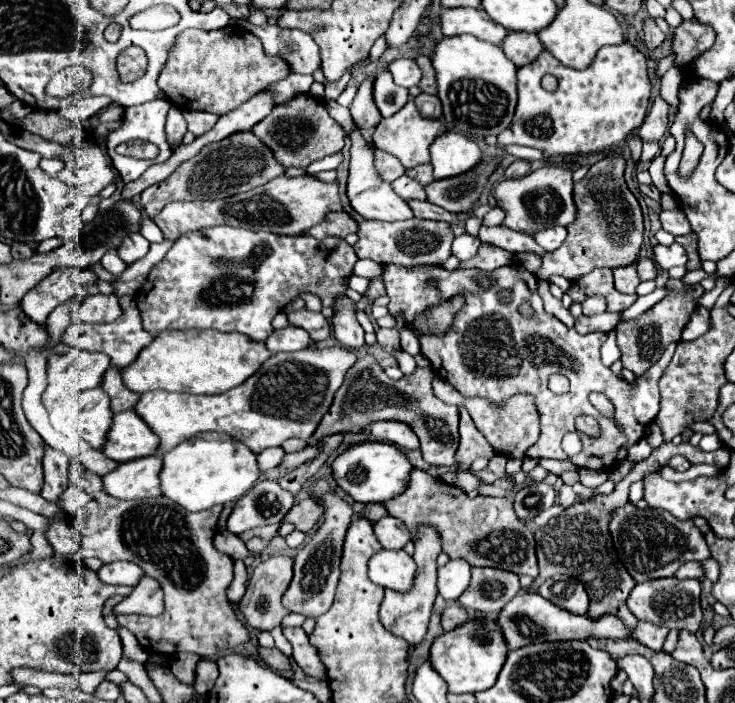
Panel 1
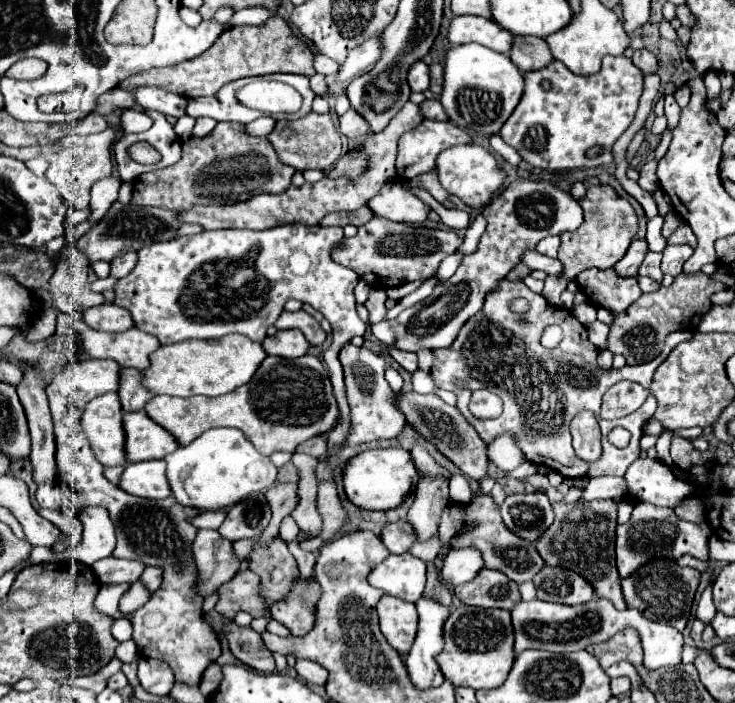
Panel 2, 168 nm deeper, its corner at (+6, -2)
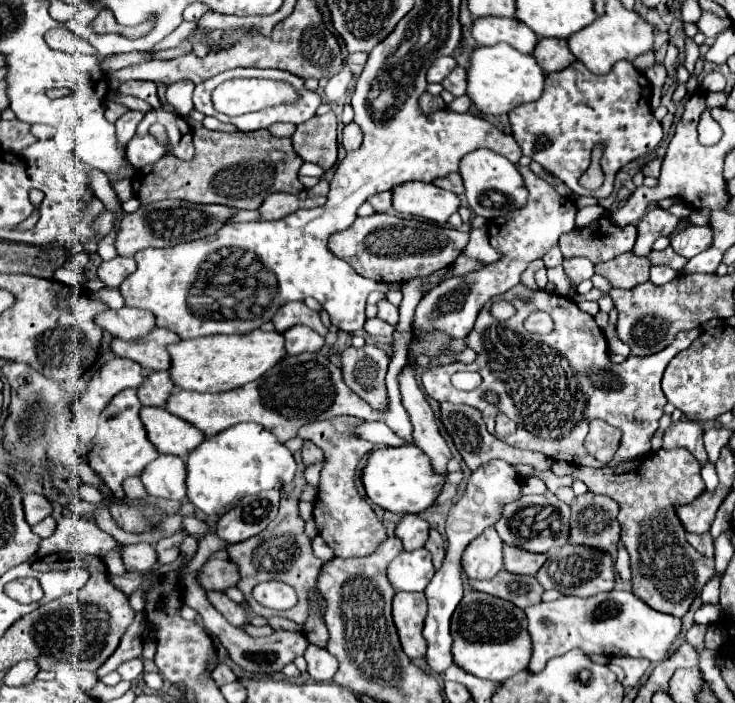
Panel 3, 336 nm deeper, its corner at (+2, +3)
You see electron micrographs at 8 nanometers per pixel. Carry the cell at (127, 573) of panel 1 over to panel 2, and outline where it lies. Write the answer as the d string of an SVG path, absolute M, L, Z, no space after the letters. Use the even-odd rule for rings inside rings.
M103 558L95 562L93 572L101 584L133 584L139 580L145 570L143 562L135 560L119 560L119 558Z

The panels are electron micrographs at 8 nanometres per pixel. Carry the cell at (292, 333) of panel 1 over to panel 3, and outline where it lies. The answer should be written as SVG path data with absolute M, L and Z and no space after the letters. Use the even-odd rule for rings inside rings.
M295 325L283 333L285 337L285 349L289 355L299 355L299 353L317 353L325 345L325 337L315 333L309 327Z

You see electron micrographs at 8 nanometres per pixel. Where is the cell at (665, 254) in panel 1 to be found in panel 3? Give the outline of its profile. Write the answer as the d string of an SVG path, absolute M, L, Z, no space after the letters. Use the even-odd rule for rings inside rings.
M687 225L687 227L683 227L671 239L671 247L679 255L683 255L687 259L691 259L697 253L709 249L711 243L713 243L713 231L711 231L709 225L703 225L703 227L699 227L699 225Z

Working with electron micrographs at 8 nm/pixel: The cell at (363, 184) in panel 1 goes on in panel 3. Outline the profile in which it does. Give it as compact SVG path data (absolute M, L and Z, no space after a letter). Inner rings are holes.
M409 181L407 185L399 185L393 189L393 207L403 215L425 217L437 223L447 223L453 213L459 211L461 201L455 193L427 185L421 181Z

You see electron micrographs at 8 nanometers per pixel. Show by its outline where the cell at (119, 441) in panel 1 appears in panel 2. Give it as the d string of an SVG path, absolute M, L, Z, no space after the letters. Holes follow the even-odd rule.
M143 410L127 412L123 416L123 430L127 462L159 460L179 448L175 438L159 424L155 424Z

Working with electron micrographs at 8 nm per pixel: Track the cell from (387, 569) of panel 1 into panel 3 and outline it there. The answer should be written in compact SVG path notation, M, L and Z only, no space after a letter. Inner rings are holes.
M427 549L403 551L391 561L387 575L397 591L425 591L435 575L431 553Z

